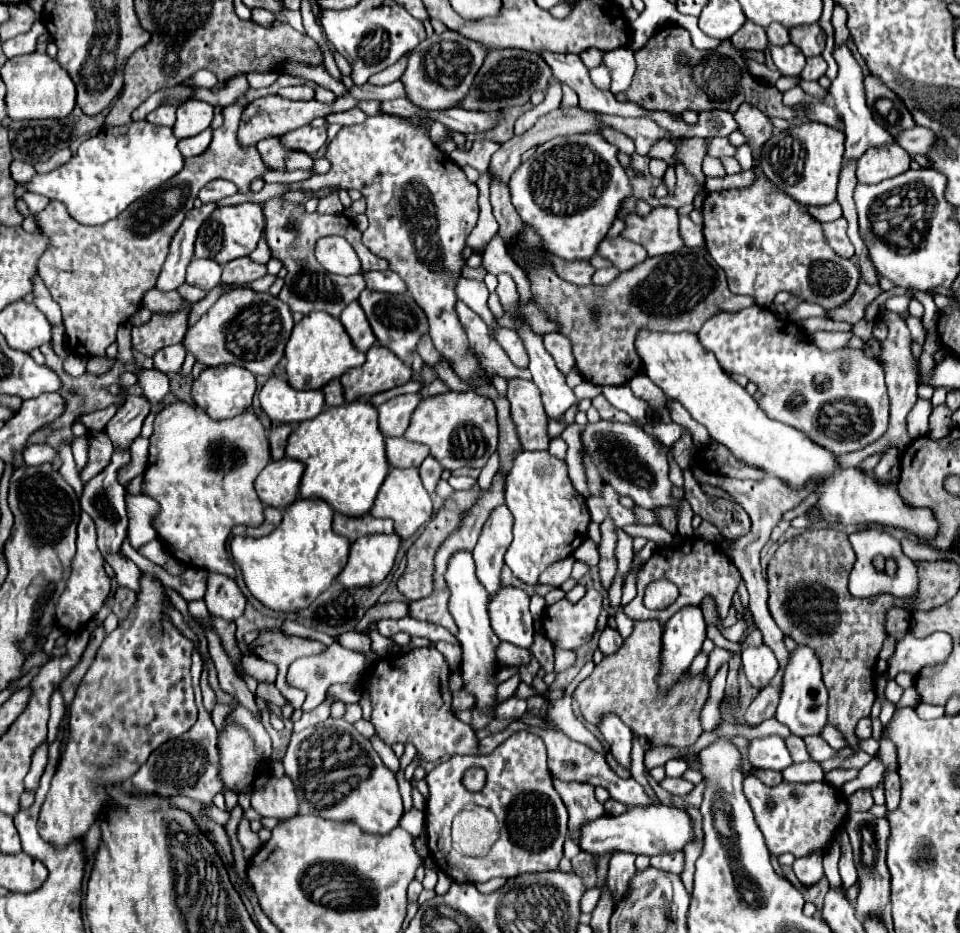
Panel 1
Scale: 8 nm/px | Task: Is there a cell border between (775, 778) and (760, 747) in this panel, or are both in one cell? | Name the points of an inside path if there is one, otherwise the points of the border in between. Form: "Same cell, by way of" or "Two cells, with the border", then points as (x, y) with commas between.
Two cells, with the border (753, 770), (781, 771)

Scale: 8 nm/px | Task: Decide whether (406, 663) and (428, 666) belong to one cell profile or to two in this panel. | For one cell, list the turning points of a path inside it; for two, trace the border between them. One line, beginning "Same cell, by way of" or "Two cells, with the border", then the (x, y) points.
Same cell, by way of (418, 674)

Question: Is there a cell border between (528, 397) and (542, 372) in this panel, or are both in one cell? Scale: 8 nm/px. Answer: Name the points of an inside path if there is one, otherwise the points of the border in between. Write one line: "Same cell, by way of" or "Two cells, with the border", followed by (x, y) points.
Two cells, with the border (531, 380), (537, 385), (538, 391), (540, 391), (542, 403), (544, 404), (544, 409), (549, 420)

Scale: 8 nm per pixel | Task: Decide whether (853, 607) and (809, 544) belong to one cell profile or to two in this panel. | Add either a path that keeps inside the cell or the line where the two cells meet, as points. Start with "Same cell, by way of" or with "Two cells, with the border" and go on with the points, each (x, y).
Same cell, by way of (830, 575)

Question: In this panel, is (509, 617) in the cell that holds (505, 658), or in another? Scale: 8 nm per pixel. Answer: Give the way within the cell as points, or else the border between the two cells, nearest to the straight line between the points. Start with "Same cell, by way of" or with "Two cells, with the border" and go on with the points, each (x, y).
Two cells, with the border (502, 641), (509, 642), (509, 644), (514, 644), (516, 647), (524, 648), (529, 651)

